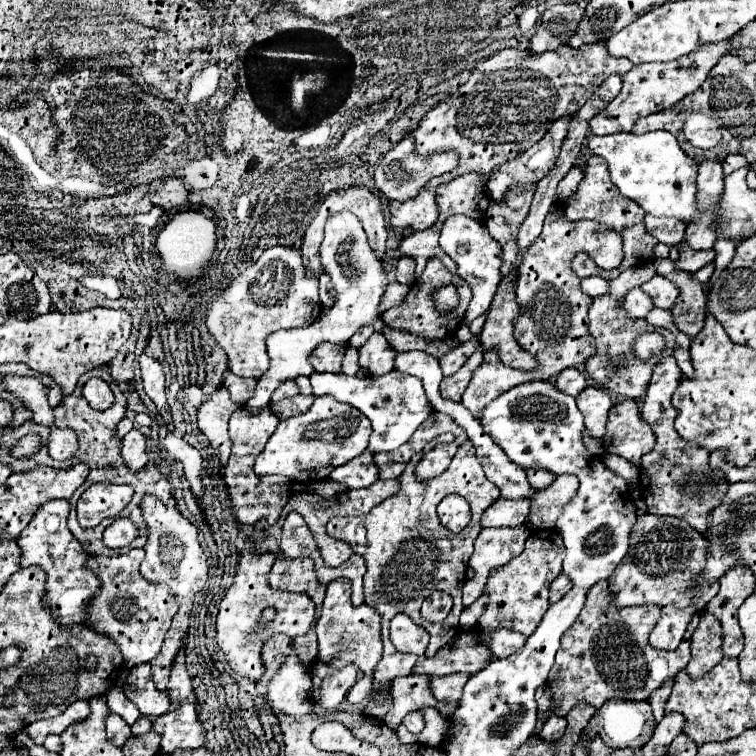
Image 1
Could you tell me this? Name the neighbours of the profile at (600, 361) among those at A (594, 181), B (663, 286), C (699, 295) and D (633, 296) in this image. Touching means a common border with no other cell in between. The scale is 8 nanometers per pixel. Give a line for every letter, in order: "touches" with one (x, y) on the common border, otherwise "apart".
A: touches (629, 267)
B: touches (647, 280)
C: touches (654, 267)
D: touches (625, 309)

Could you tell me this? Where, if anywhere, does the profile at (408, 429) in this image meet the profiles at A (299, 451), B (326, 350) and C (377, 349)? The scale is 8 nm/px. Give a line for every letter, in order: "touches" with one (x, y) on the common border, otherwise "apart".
A: touches (357, 409)
B: touches (327, 372)
C: touches (381, 375)

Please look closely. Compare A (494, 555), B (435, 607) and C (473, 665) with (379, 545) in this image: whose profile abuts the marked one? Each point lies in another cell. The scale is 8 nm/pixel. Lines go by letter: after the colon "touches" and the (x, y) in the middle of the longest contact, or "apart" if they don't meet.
A: touches (472, 548)
B: touches (447, 614)
C: touches (441, 648)

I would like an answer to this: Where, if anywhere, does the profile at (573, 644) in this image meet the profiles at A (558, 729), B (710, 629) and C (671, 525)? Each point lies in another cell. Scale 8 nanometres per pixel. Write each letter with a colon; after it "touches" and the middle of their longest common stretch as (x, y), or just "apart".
A: touches (559, 715)
B: touches (691, 641)
C: touches (681, 640)

